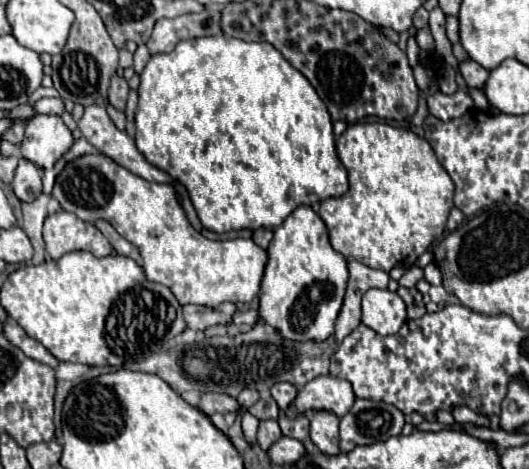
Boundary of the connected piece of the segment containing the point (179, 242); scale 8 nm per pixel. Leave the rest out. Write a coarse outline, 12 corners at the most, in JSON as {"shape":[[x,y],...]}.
{"shape":[[104,155],[64,167],[52,195],[106,219],[182,305],[248,303],[268,253],[206,239],[170,183]]}

